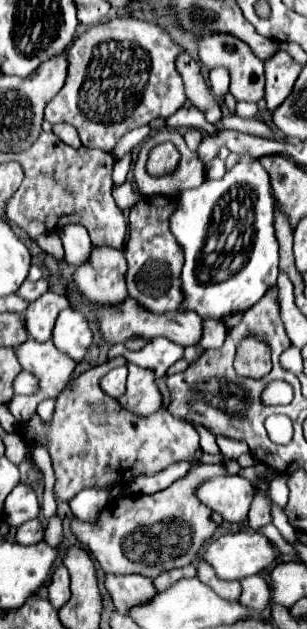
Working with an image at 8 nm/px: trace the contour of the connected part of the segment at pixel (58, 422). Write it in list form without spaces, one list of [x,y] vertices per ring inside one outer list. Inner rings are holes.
[[[118,356],[74,378],[58,394],[50,424],[42,422],[40,416],[34,414],[26,424],[22,422],[18,426],[18,434],[24,438],[30,450],[36,446],[36,442],[46,444],[56,474],[54,494],[64,502],[70,502],[84,488],[112,488],[122,482],[128,484],[138,474],[152,476],[182,460],[188,460],[190,468],[220,462],[220,456],[202,452],[198,432],[190,422],[174,418],[168,410],[156,412],[148,418],[132,414],[122,408],[116,398],[106,396],[106,392],[100,388],[100,378],[122,364],[126,364],[126,360]],[[196,452],[202,452],[200,460],[194,460]]]

